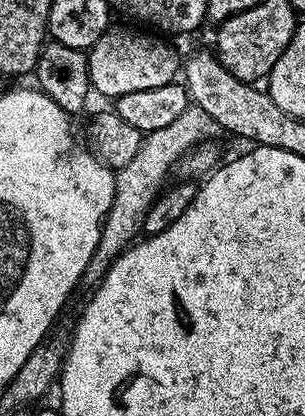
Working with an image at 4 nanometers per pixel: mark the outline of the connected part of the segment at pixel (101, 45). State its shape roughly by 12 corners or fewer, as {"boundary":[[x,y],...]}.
{"boundary":[[113,25],[88,50],[94,92],[176,82],[181,57],[157,37]]}

